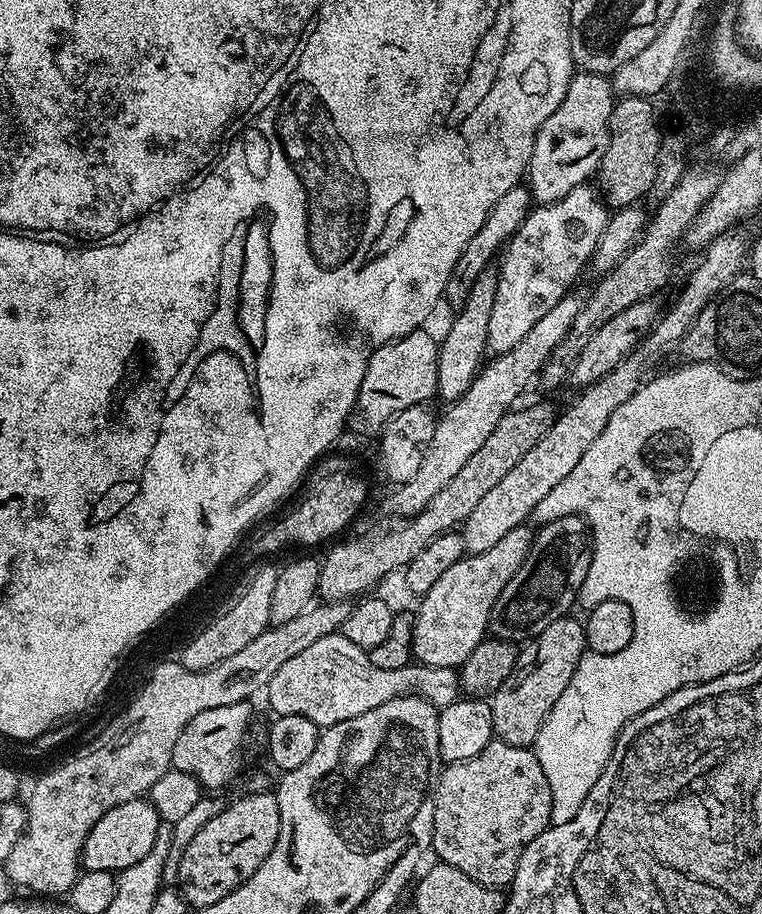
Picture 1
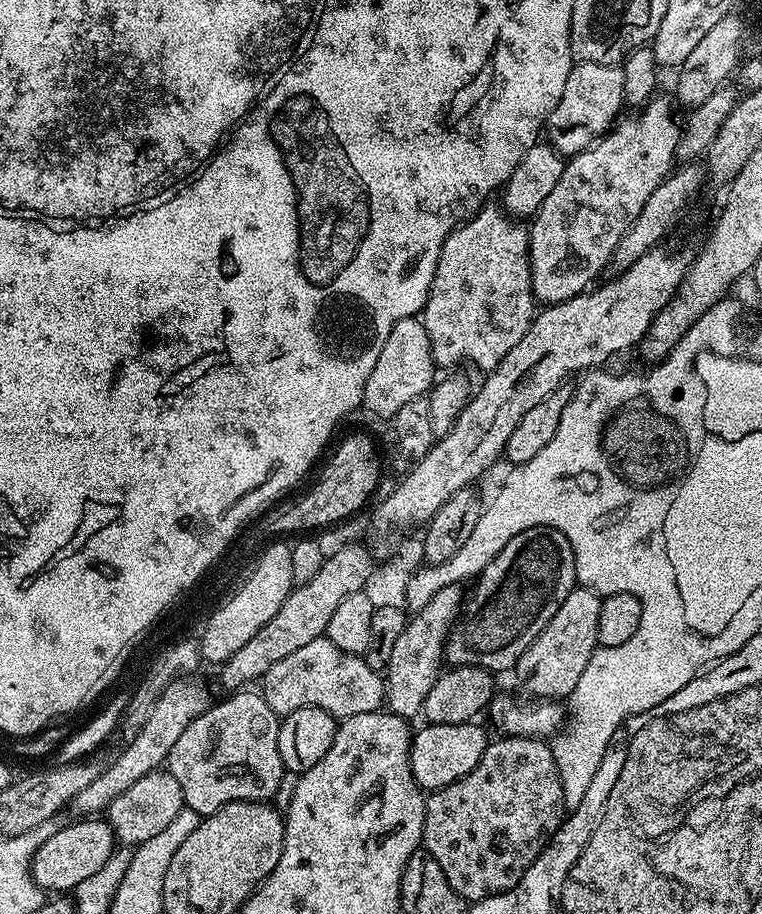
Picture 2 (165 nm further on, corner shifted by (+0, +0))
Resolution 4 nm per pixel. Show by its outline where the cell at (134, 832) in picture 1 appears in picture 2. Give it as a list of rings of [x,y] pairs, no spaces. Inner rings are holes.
[[[80,818],[77,824],[67,824],[59,828],[42,846],[32,859],[32,881],[48,894],[68,894],[90,874],[95,874],[118,847],[116,835],[112,833],[107,819]]]

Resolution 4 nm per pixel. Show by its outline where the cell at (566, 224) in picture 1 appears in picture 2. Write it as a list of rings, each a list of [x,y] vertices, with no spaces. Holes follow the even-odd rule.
[[[653,95],[652,99],[637,111],[640,112],[637,116],[625,115],[596,143],[571,157],[565,163],[562,178],[558,178],[554,190],[550,190],[546,202],[542,202],[536,215],[531,217],[528,228],[528,265],[532,292],[541,305],[561,304],[580,295],[593,283],[591,280],[603,268],[609,267],[614,246],[618,246],[618,241],[622,239],[622,234],[626,234],[634,218],[642,214],[642,206],[646,206],[650,194],[654,194],[657,186],[673,171],[672,155],[680,141],[681,125],[678,120],[676,124],[671,102],[660,95]]]

